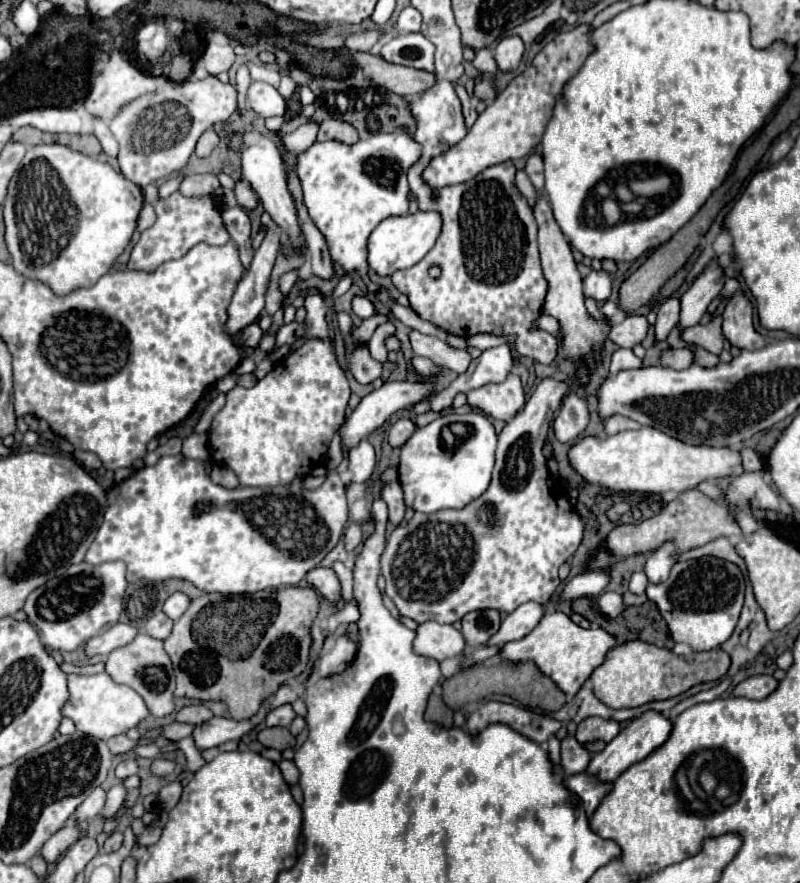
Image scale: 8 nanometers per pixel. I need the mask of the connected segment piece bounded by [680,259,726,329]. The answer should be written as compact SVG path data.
M714 259L714 263L708 265L698 275L698 279L690 285L690 289L682 295L682 311L680 311L682 329L690 327L690 325L696 325L702 319L710 301L722 291L724 281L726 281L724 269Z

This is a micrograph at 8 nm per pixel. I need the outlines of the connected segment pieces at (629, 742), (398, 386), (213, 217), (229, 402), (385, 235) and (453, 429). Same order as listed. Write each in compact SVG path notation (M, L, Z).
M646 711L630 719L628 725L600 753L592 757L586 771L596 775L602 781L616 781L628 767L644 761L652 751L656 751L656 747L660 747L660 743L664 743L664 739L668 739L670 733L672 733L672 721L668 717L664 717L658 711Z
M386 381L380 389L374 389L370 395L366 395L360 405L352 411L352 415L348 417L348 421L340 427L340 435L342 435L342 443L346 449L352 449L358 445L360 439L368 437L372 431L376 431L384 421L388 421L396 411L400 409L406 409L414 403L420 403L420 401L426 401L428 395L434 393L434 381Z
M180 191L172 193L166 199L154 203L156 209L156 223L140 233L140 239L132 247L128 269L132 271L146 271L152 273L160 263L170 259L180 259L198 243L208 245L224 245L230 241L230 235L224 227L222 213L216 207L214 195L200 195L200 197L184 197Z
M306 295L306 321L304 321L304 343L284 361L276 363L274 369L260 379L254 387L234 387L226 395L226 405L216 413L210 427L210 447L212 457L222 465L236 473L242 487L276 487L288 485L294 479L310 475L316 467L326 465L328 447L344 423L344 411L350 399L350 387L344 371L340 369L332 339L328 333L326 321L326 305L320 295Z
M418 211L414 215L408 213L408 215L384 219L370 235L368 265L378 275L392 275L398 269L412 267L434 247L438 235L440 235L440 227L442 227L442 219L440 219L438 211Z
M464 413L464 415L444 415L432 421L430 425L416 429L414 435L404 443L400 453L400 485L404 489L404 501L414 511L434 513L440 509L460 509L466 503L478 499L490 485L494 469L494 451L496 451L496 431L490 419L482 413Z

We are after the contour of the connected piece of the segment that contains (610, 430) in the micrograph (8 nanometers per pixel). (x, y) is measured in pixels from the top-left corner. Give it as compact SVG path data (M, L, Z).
M614 415L614 417L610 417L608 423L606 423L606 433L608 433L608 435L616 435L616 433L620 433L620 431L624 431L624 429L632 429L632 421L630 421L628 417Z

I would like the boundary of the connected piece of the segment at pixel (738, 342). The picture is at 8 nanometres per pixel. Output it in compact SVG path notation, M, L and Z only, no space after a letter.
M736 291L726 303L722 321L722 333L734 347L748 351L764 347L766 337L754 329L754 307L742 291Z

